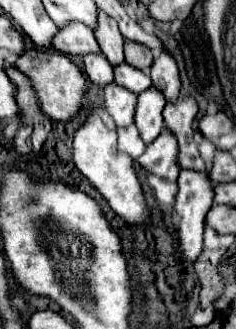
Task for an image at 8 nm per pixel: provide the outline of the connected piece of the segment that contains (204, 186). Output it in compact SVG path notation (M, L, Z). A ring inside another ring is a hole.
M181 169L177 183L179 193L175 201L175 211L181 215L177 231L183 257L185 261L193 263L203 251L205 215L213 203L213 183L207 177L207 171L195 173L191 169Z

